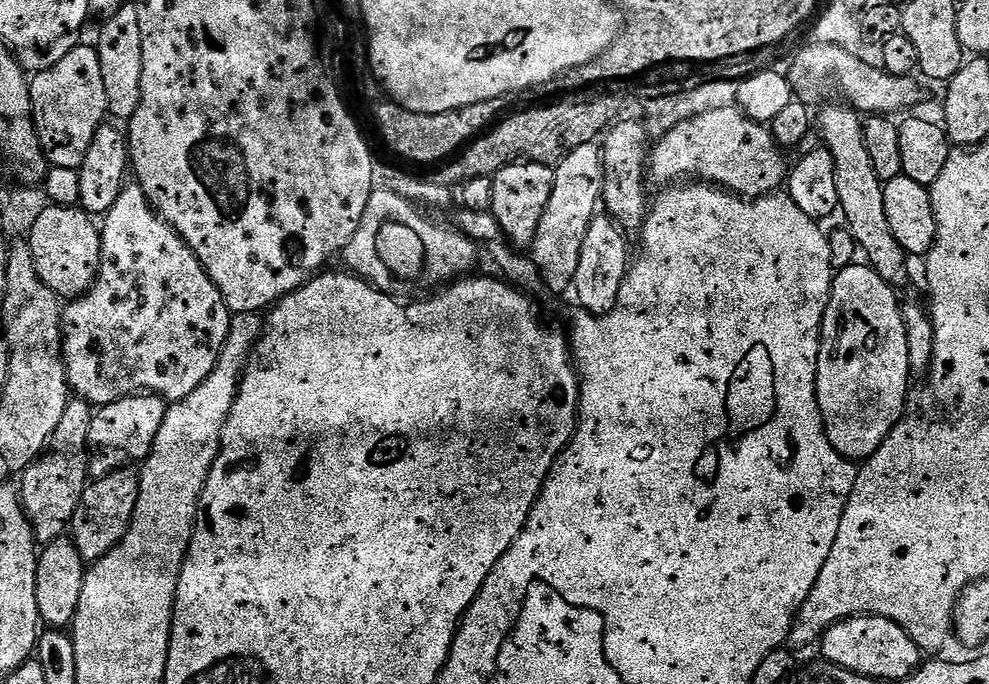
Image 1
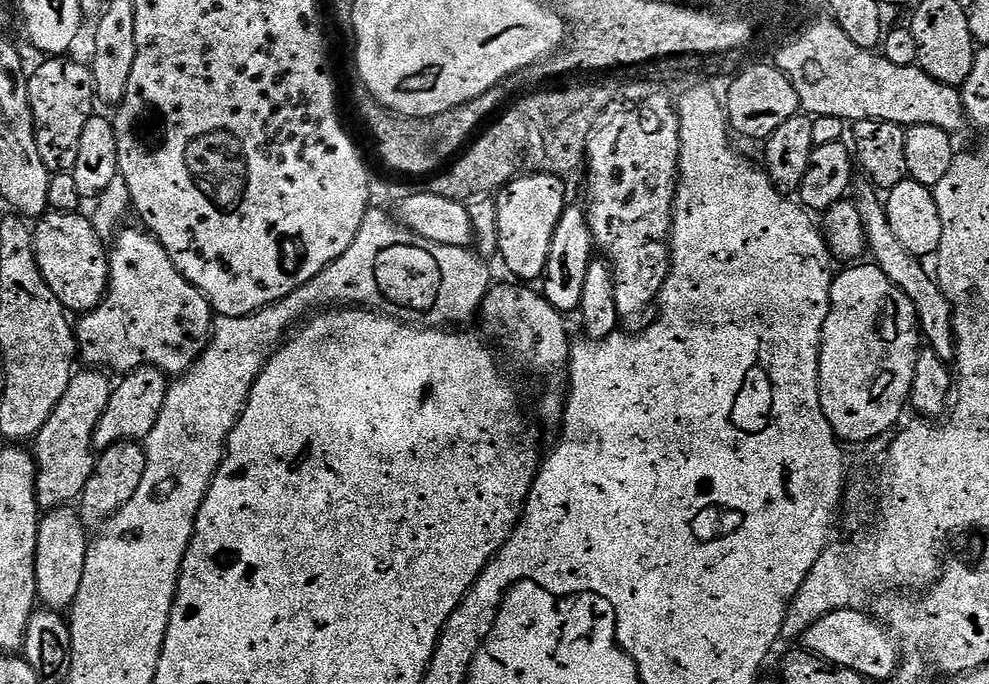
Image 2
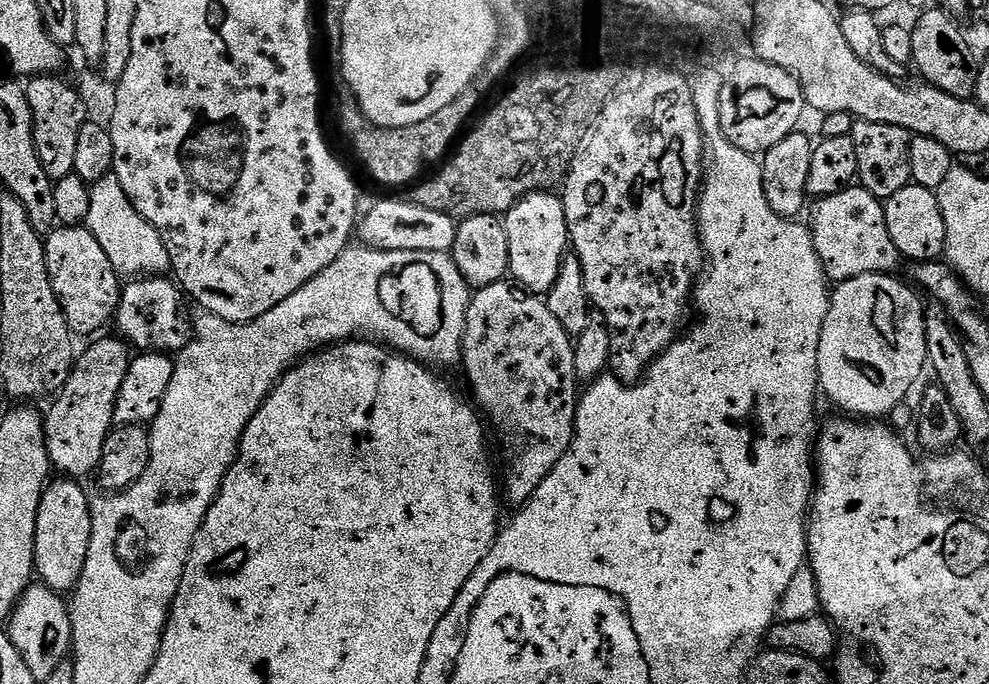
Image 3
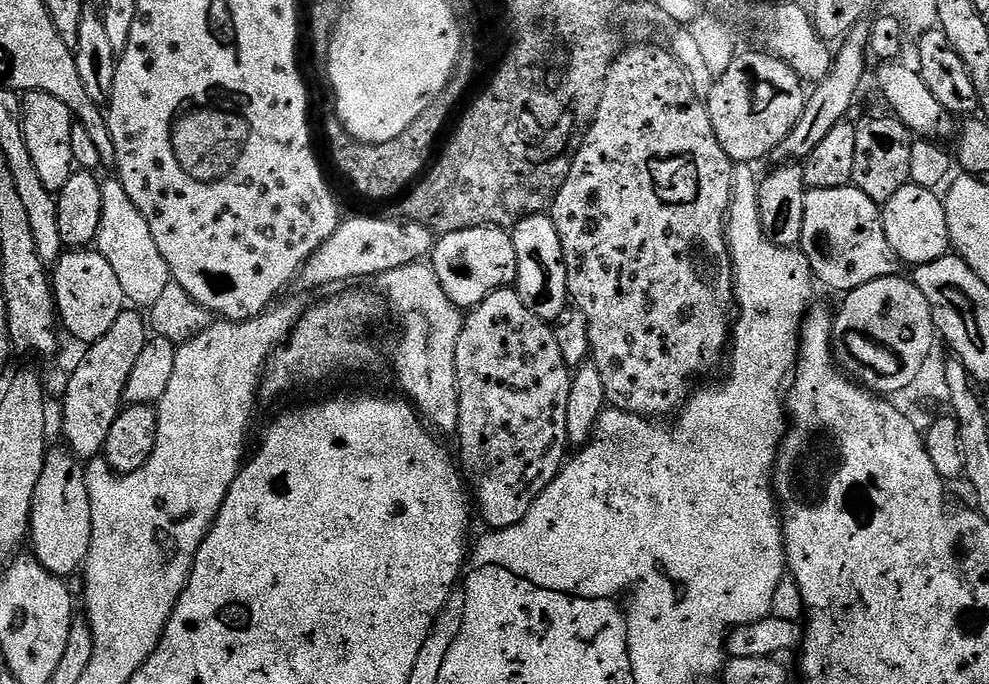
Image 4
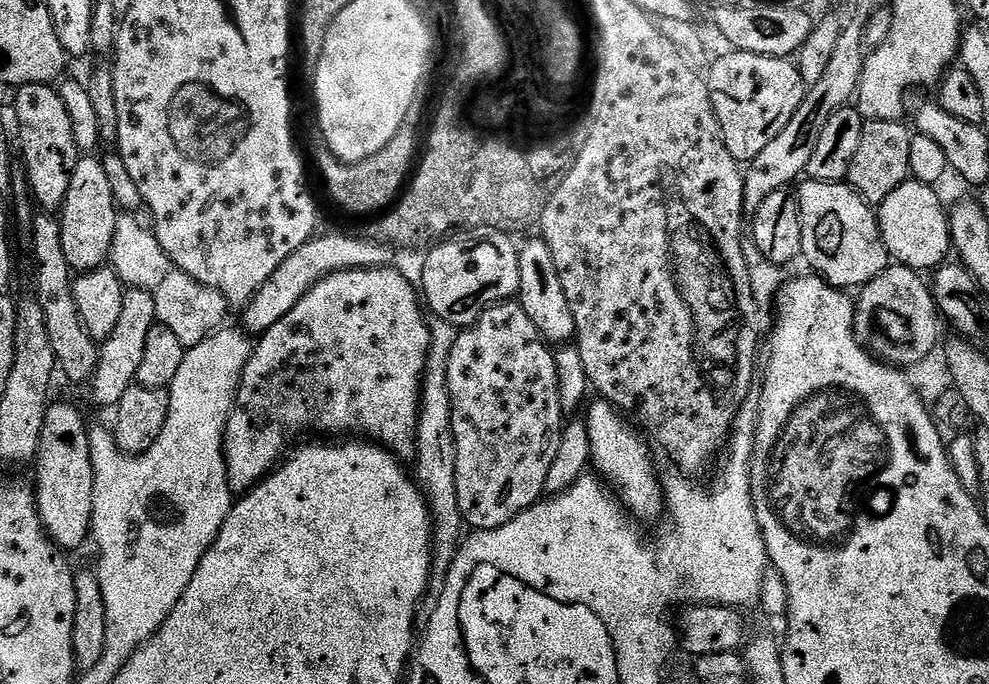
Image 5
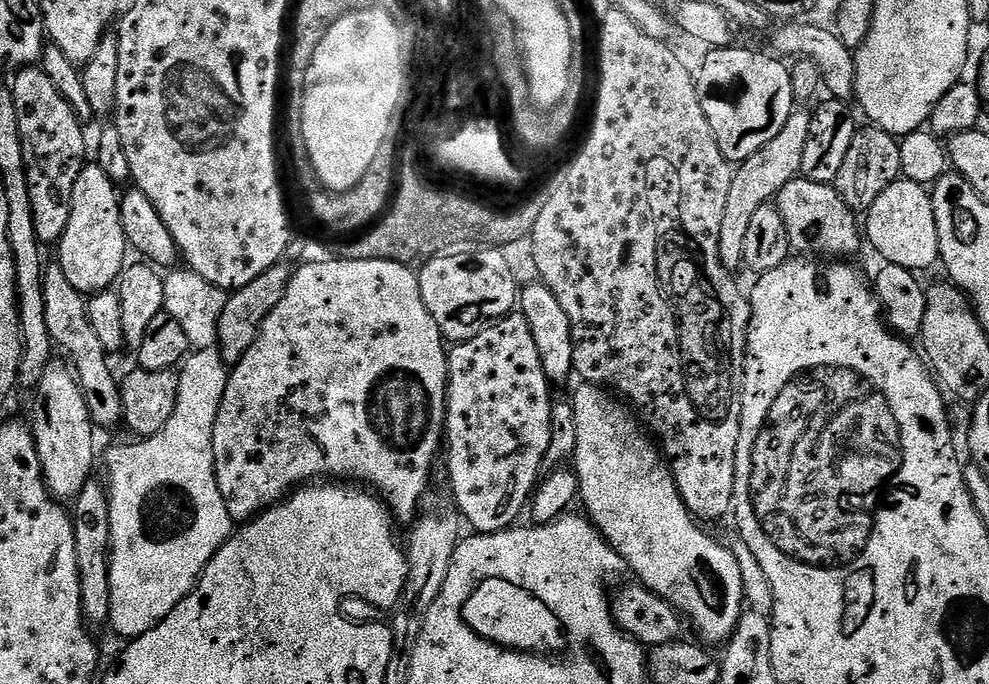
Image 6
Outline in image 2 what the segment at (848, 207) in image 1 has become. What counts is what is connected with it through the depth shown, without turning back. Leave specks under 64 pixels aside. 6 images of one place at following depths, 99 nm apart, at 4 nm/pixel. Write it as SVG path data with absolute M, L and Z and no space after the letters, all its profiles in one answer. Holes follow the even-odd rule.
M865 186L857 196L854 196L854 203L858 214L862 218L864 227L864 237L868 239L867 251L872 252L871 259L876 267L910 298L910 302L916 311L916 323L920 325L920 335L923 343L927 347L937 352L938 358L945 362L955 361L956 358L956 335L952 325L952 307L946 298L946 294L936 283L933 273L923 268L921 257L910 254L902 242L898 242L898 237L894 235L894 230L890 230L890 218L886 218L884 200L876 197L877 193L871 187Z

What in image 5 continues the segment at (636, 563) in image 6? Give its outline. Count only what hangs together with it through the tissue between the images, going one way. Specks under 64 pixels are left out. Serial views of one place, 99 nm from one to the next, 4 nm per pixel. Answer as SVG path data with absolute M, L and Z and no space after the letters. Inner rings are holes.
M596 398L596 401L592 405L590 404L587 405L589 408L586 421L592 447L591 463L594 468L597 468L595 471L601 477L608 476L604 477L607 483L613 489L618 490L619 499L633 517L639 518L641 521L652 519L655 521L665 511L666 505L662 480L659 475L656 477L652 456L648 453L647 446L644 445L645 437L607 400Z

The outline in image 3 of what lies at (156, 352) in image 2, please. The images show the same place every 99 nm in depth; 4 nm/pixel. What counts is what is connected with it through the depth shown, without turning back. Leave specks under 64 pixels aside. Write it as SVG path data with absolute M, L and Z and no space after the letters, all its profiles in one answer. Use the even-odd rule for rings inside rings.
M163 275L133 279L123 285L115 327L120 327L119 335L140 352L179 354L194 335L194 324L191 319L188 321L184 300L186 301L185 293L175 279Z

